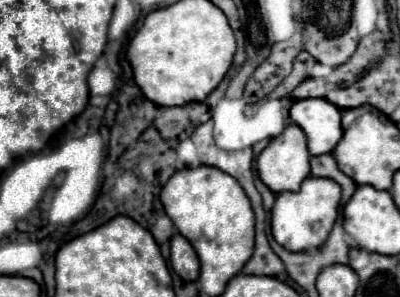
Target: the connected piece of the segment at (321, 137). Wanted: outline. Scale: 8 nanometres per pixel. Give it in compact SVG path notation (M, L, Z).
M323 98L297 100L291 106L291 120L303 128L313 156L333 152L343 136L341 110Z

